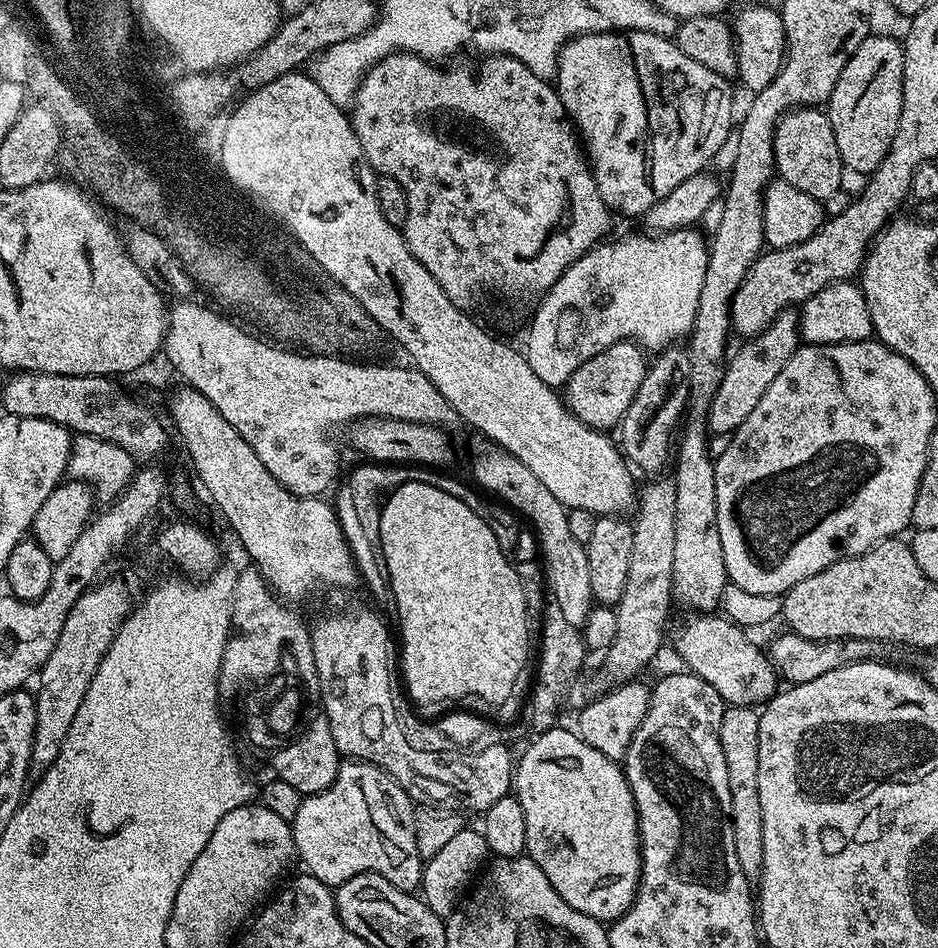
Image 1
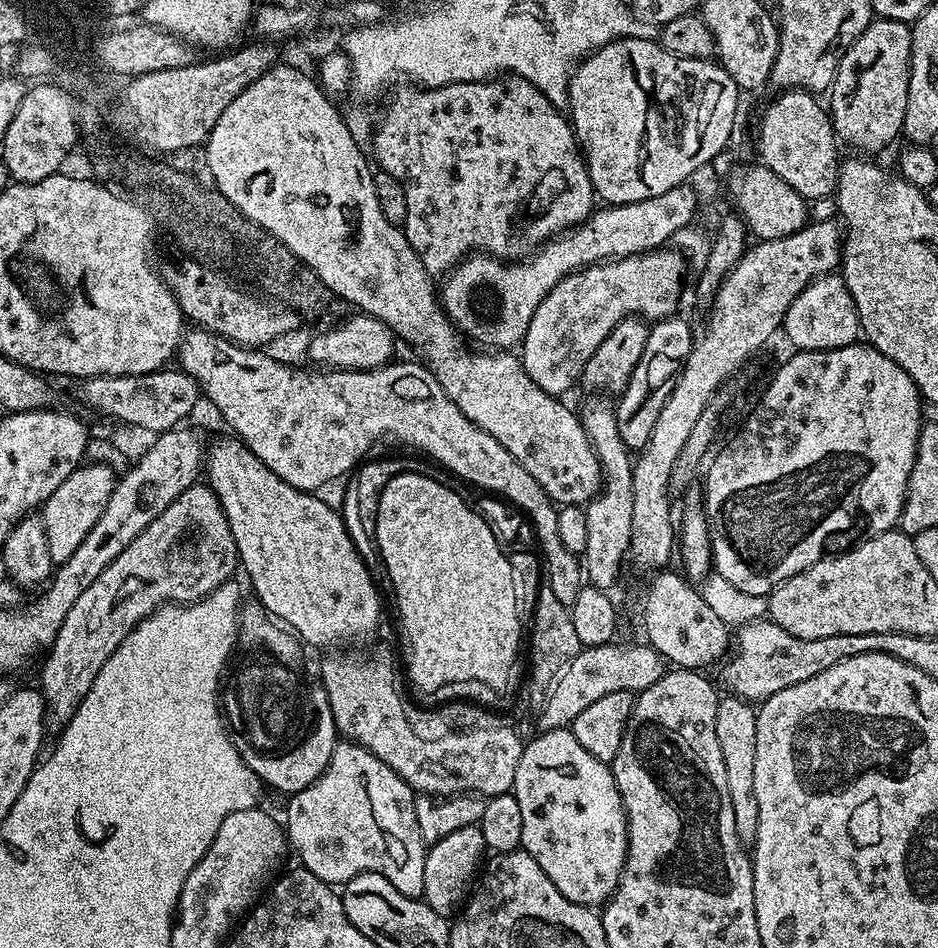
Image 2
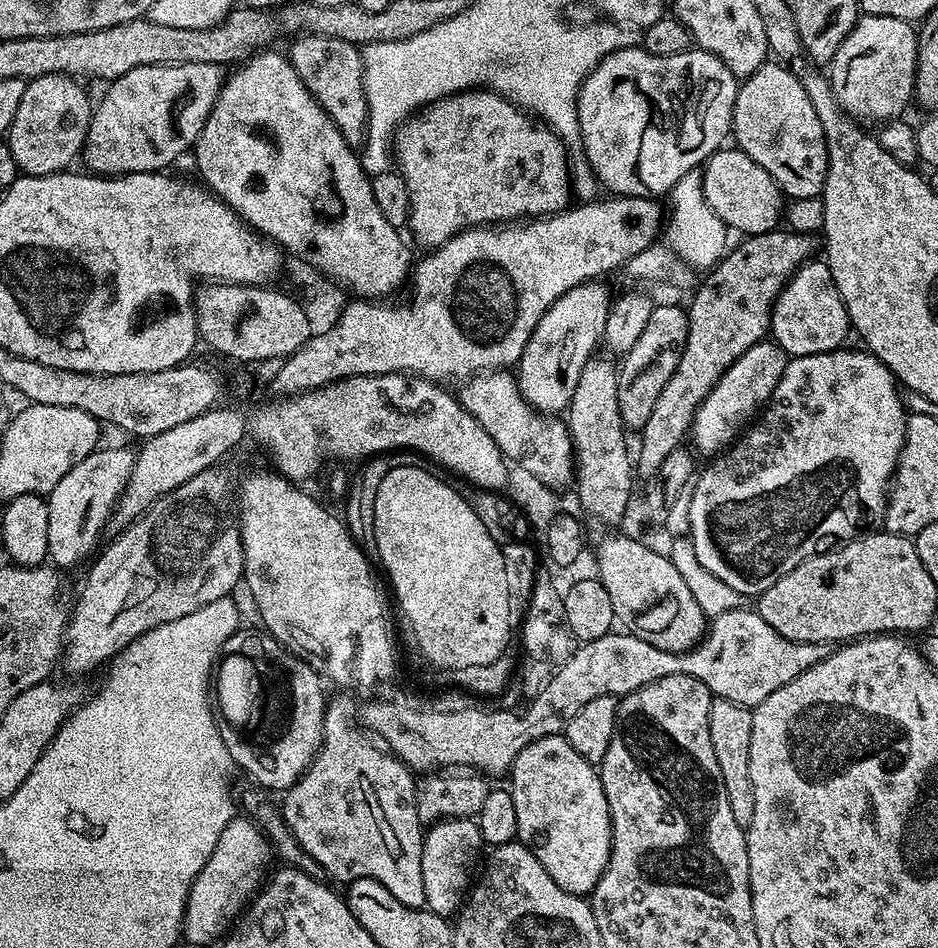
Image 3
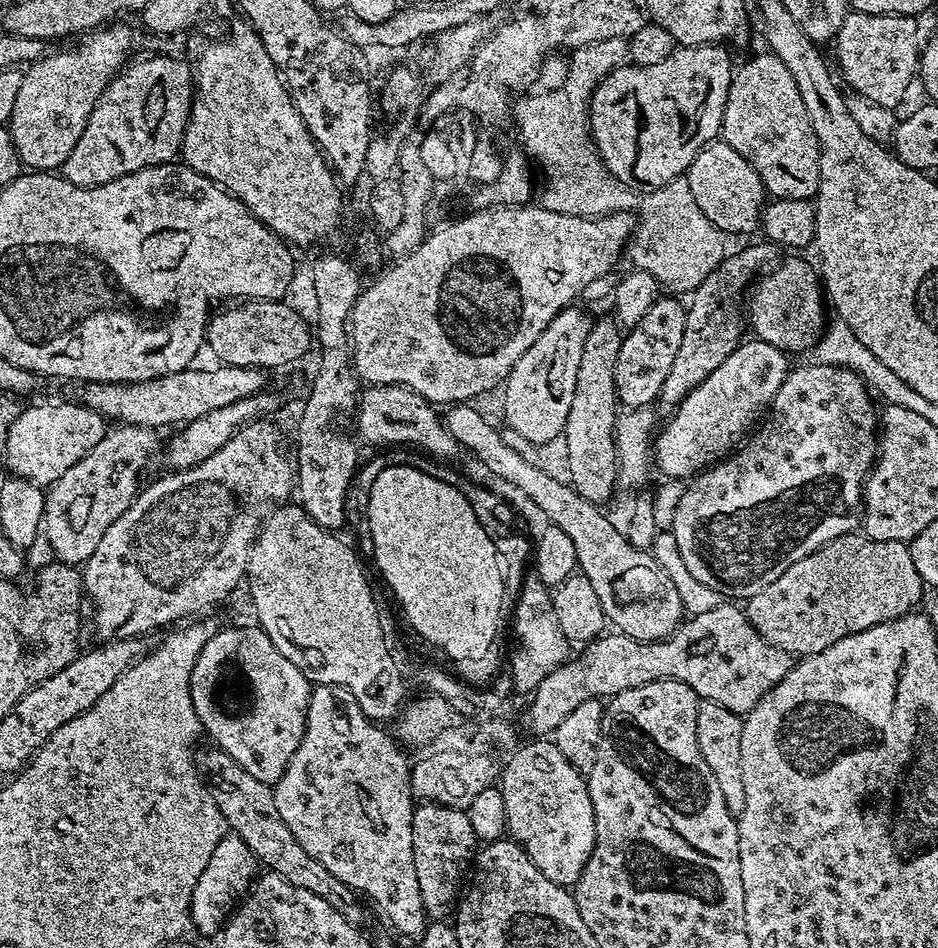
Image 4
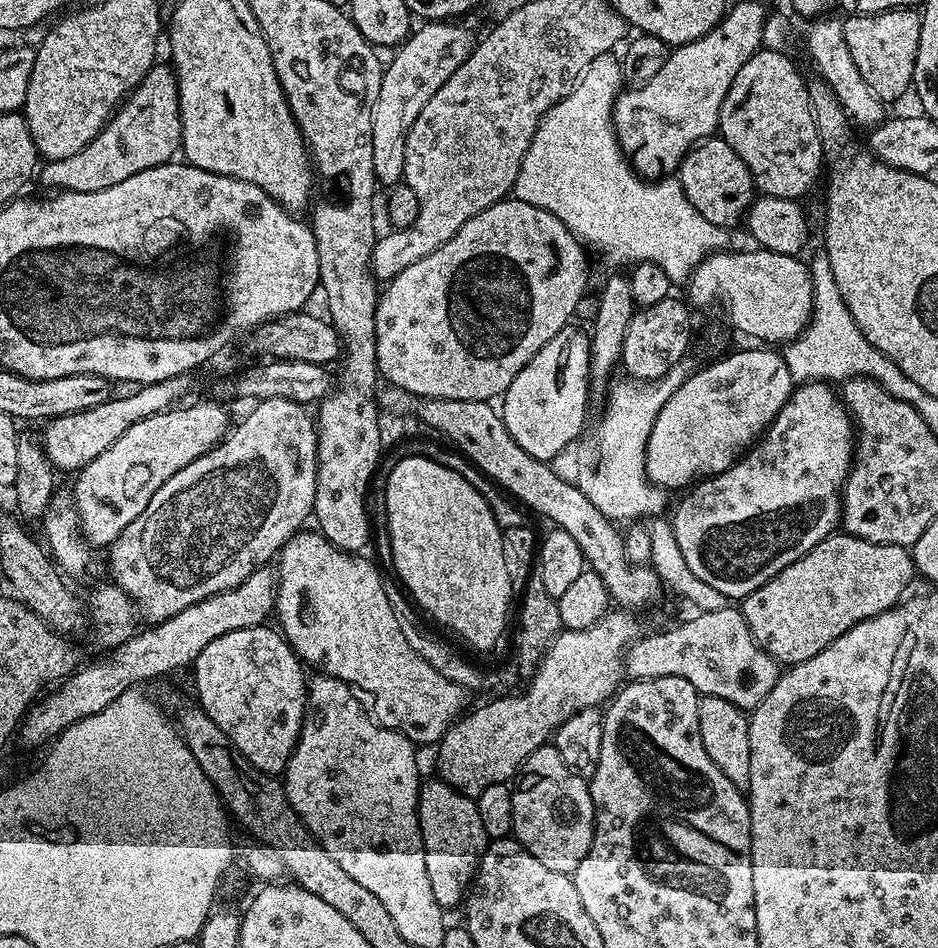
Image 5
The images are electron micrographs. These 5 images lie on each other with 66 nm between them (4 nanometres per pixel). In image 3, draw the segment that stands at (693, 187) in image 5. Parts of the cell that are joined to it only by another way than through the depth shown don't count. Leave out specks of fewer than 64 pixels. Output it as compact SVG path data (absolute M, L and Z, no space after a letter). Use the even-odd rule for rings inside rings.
M724 146L708 157L702 171L706 202L733 233L744 232L740 234L750 237L775 232L781 227L786 212L786 197L774 178L770 178L770 174L766 174L766 170L762 170L754 158L735 146Z

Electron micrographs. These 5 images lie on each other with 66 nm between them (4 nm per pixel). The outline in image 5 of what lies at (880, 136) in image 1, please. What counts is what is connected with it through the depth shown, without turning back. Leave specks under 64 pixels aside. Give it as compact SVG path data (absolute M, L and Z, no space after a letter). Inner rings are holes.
M896 8L892 12L852 14L844 20L846 46L850 46L854 66L858 66L858 74L866 78L866 86L870 86L870 90L874 90L874 94L882 101L896 100L904 91L912 88L920 17L919 11Z

